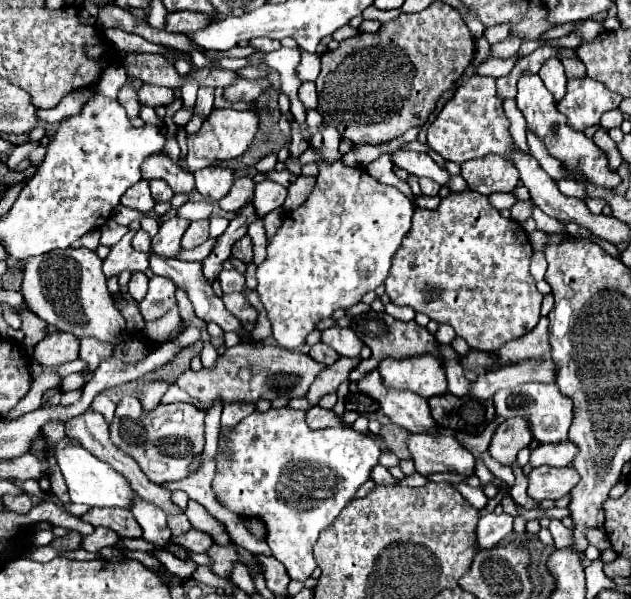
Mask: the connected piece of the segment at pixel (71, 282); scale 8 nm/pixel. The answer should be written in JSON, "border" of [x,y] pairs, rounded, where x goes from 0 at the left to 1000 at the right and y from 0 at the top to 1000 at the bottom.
{"border":[[[105,414],[82,417],[79,424],[67,424],[60,431],[44,431],[38,444],[35,494],[57,528],[92,544],[98,554],[117,551],[111,558],[120,558],[124,564],[146,561],[174,574],[193,571],[197,531],[168,481],[162,434],[146,417]]]}

